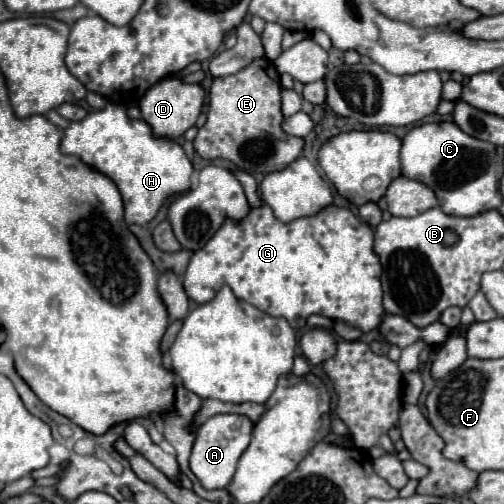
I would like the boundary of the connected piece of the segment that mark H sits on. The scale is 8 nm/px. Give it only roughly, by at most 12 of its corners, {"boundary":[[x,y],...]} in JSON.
{"boundary":[[120,104],[64,128],[60,150],[108,176],[126,224],[190,188],[180,144]]}

